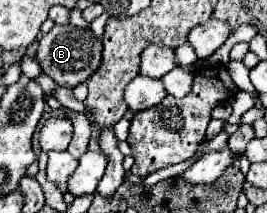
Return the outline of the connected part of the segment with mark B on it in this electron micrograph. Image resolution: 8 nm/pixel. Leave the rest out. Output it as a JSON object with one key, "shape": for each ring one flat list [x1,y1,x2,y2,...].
{"shape":[[54,25,38,43,36,59,50,79,54,79,60,87,76,87,90,77,90,71,98,67,102,59,102,41,94,37,92,29,78,29,74,25]]}

